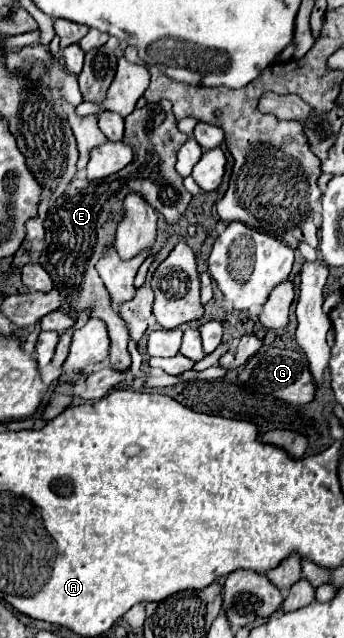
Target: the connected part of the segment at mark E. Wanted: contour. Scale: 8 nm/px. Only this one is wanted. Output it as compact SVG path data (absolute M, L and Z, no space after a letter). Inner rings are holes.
M164 99L148 103L142 109L134 109L126 117L126 133L124 133L124 143L132 147L134 161L128 163L128 167L124 167L116 175L110 175L108 179L72 181L70 187L64 191L64 195L54 201L44 219L46 249L40 257L40 263L52 275L60 295L70 303L72 313L74 309L76 313L80 313L84 307L92 307L92 317L100 317L108 325L110 367L116 371L128 371L132 363L130 353L126 349L128 331L120 315L110 307L110 295L96 271L96 263L100 259L100 253L104 251L104 245L116 233L116 225L122 219L122 199L128 193L132 191L140 193L172 225L182 217L192 195L184 189L182 177L176 173L174 163L176 151L182 147L186 139L188 137L180 133L176 127L170 101Z

